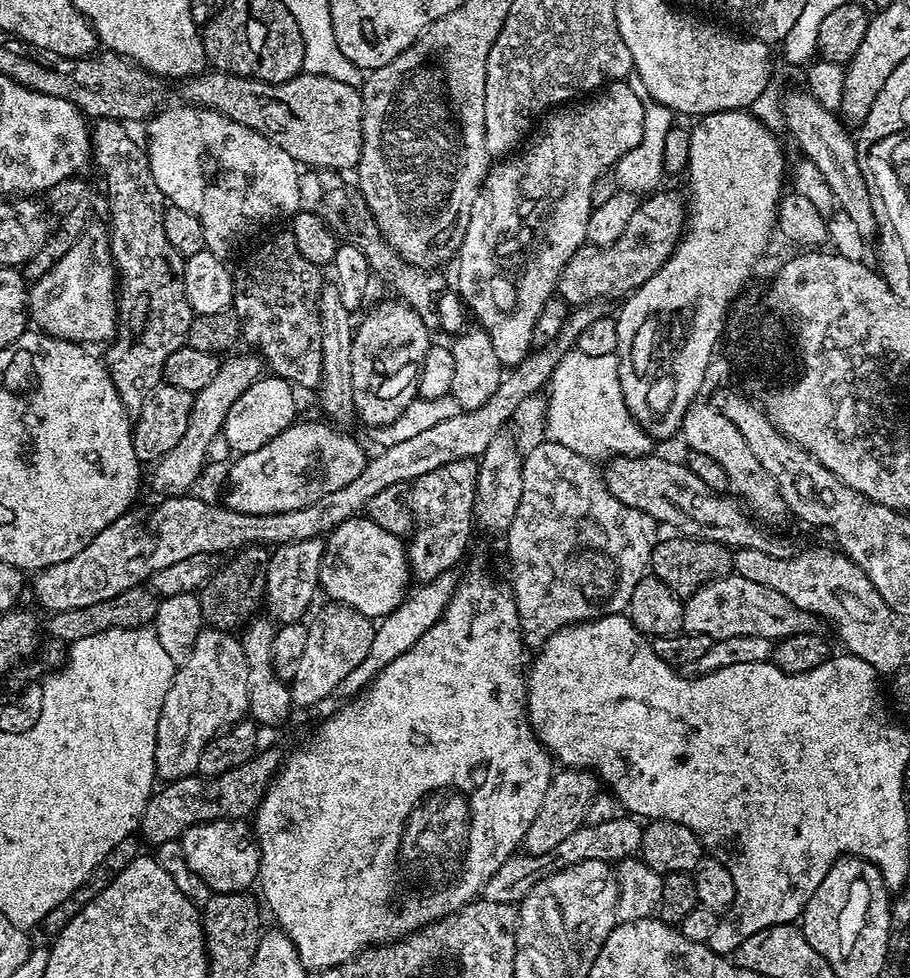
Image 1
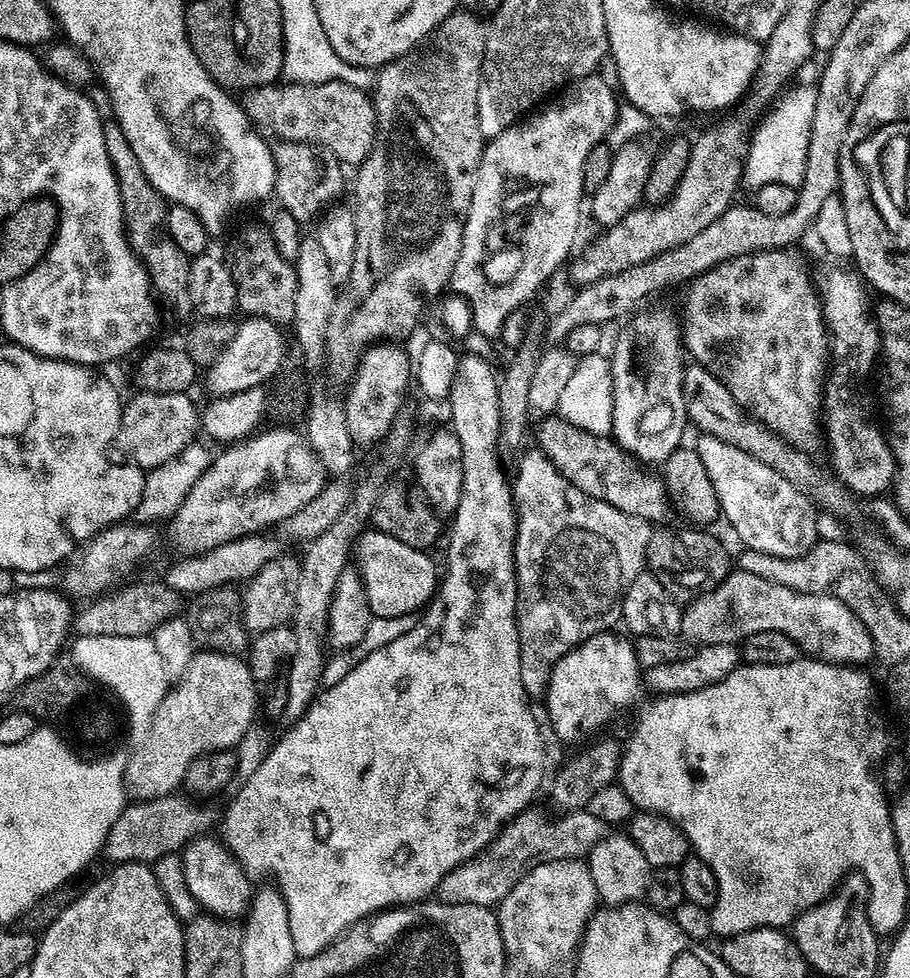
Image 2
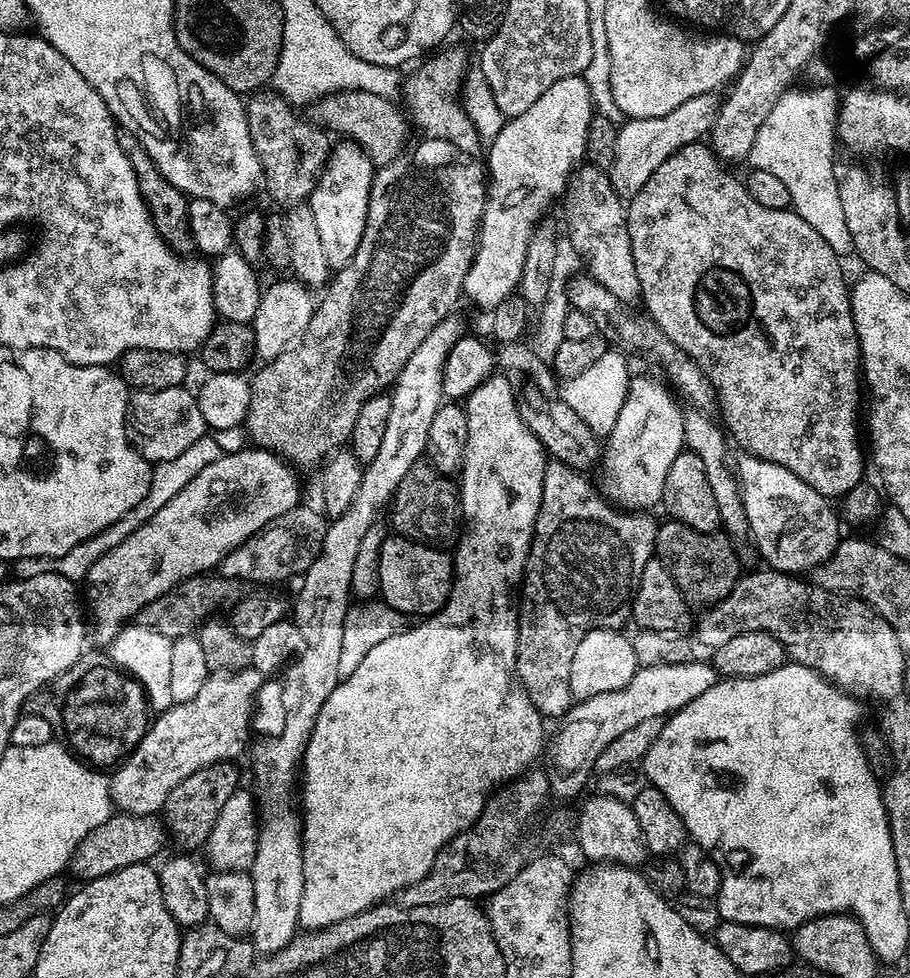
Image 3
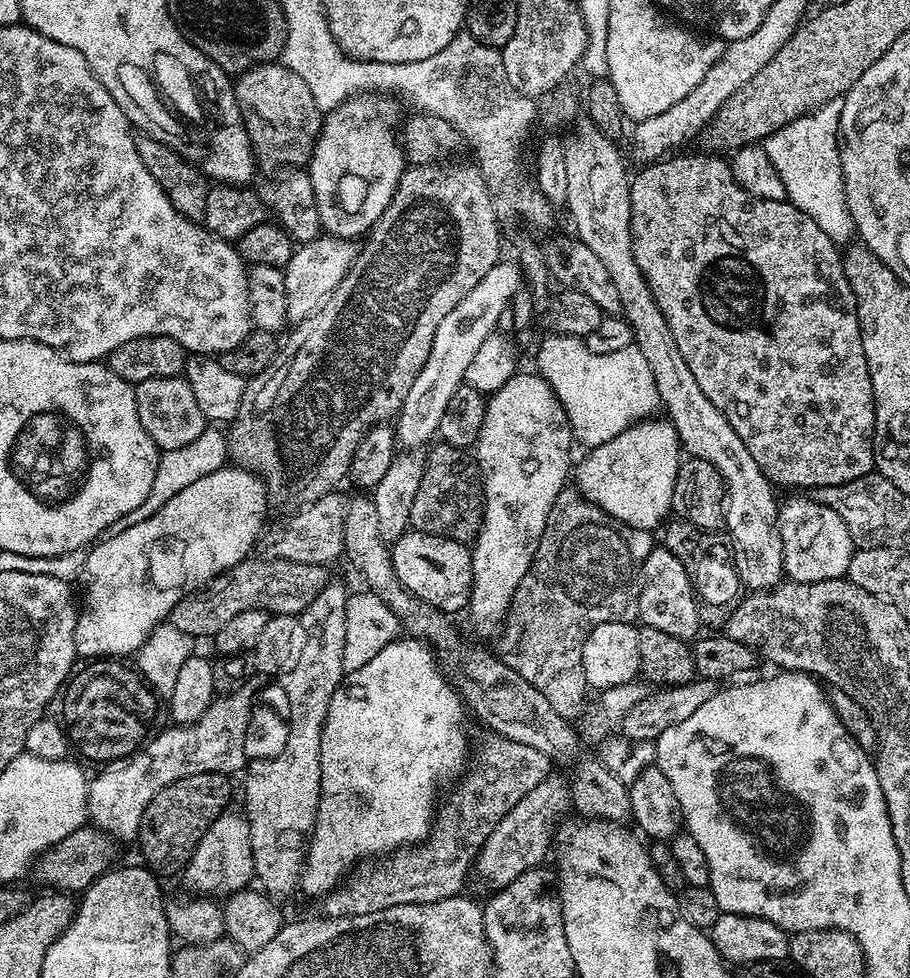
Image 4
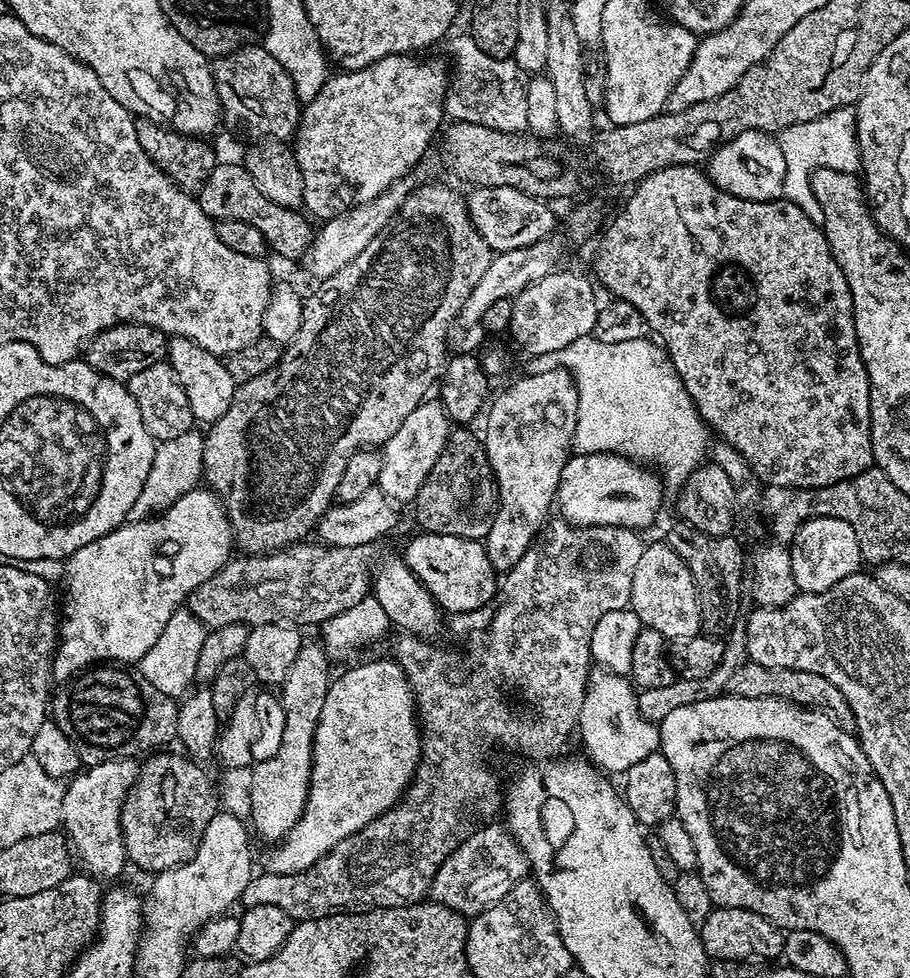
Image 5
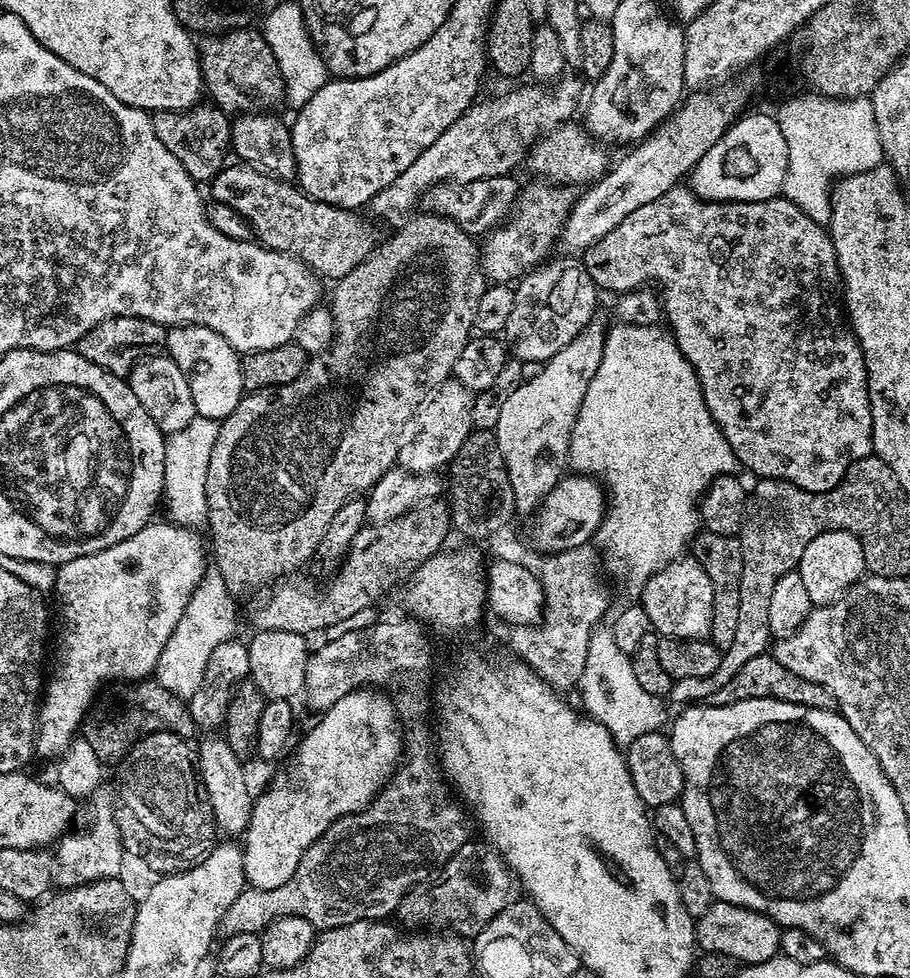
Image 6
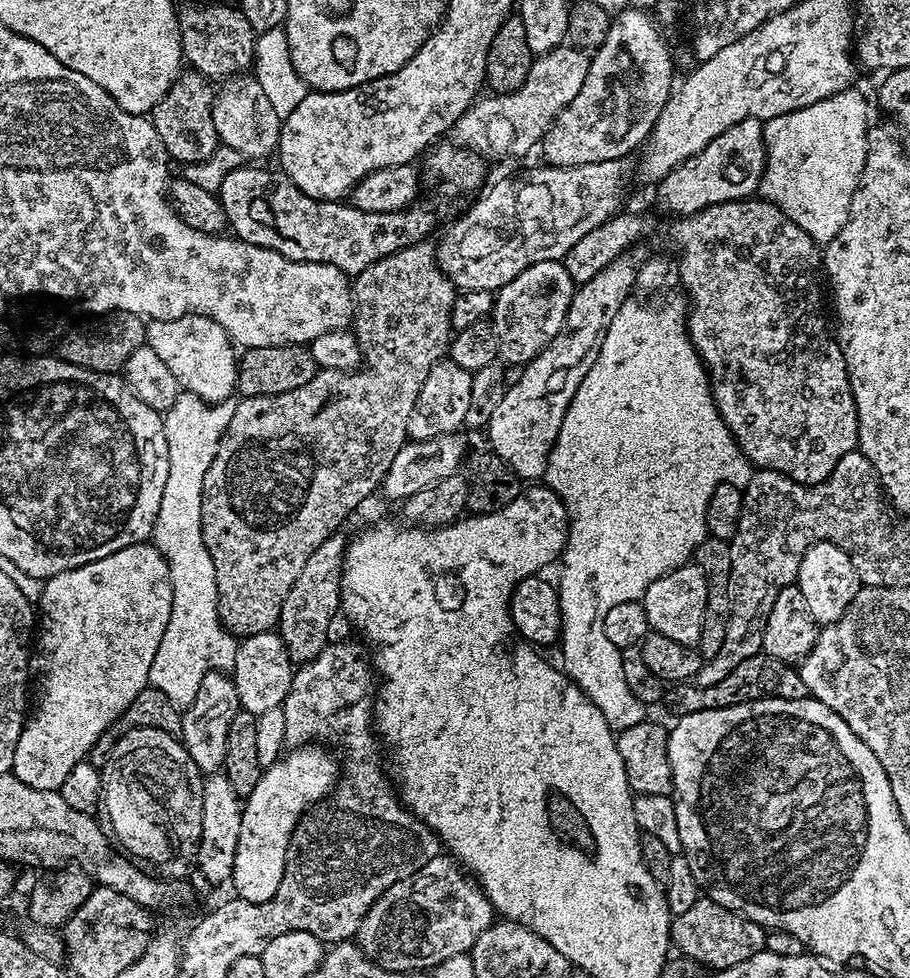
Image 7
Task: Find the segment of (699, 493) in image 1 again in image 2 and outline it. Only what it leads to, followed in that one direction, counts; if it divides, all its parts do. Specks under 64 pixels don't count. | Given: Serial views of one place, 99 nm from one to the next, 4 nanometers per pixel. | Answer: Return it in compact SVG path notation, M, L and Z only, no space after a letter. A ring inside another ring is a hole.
M551 414L539 419L536 440L539 451L554 462L554 466L568 481L592 498L598 498L626 514L634 514L649 523L659 523L670 500L661 475L646 469L643 464L629 455L611 437L596 435L576 427L563 417Z

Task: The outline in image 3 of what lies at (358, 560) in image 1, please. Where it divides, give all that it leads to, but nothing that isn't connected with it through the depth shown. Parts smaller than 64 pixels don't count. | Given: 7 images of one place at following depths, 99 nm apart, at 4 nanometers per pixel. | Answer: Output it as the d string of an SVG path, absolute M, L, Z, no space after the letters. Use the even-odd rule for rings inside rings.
M387 537L379 559L379 593L381 599L407 616L418 614L417 617L426 618L430 615L436 615L448 600L452 590L452 581L455 579L455 565L451 555L449 553L446 555L440 550L442 549L421 541L409 540L407 537Z

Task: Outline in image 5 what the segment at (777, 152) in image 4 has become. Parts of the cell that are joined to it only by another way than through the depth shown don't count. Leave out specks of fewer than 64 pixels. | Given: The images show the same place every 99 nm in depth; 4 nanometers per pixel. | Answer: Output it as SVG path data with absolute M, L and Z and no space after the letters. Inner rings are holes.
M851 107L835 108L825 116L783 129L778 139L786 158L784 196L792 204L797 204L814 223L823 225L822 206L818 206L818 198L814 198L812 189L812 172L816 168L847 172L861 167L860 152L856 144L855 111Z

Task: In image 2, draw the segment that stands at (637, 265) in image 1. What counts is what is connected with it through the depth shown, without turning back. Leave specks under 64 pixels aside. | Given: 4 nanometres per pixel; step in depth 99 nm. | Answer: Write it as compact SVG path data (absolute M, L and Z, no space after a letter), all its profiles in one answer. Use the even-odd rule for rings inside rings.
M720 120L717 124L712 124L697 140L692 144L692 153L688 159L686 170L678 182L676 191L668 197L667 201L659 205L657 212L651 212L648 206L637 206L632 211L627 212L624 218L618 223L611 225L589 248L581 247L579 251L571 257L570 279L573 285L583 286L598 282L607 276L618 274L626 270L632 264L644 263L648 259L654 259L656 255L668 251L672 247L682 246L693 238L694 234L706 230L706 226L714 222L719 215L722 215L727 208L734 204L732 195L736 192L736 187L741 187L744 178L744 160L748 157L748 141L750 139L749 129L744 129L744 124L740 120Z

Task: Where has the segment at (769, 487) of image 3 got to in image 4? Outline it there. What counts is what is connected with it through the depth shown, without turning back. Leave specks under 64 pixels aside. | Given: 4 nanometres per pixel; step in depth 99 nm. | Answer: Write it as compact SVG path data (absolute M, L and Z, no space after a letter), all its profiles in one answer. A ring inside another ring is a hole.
M819 499L792 500L778 512L780 545L784 559L784 575L794 583L826 582L847 577L854 545L846 522Z

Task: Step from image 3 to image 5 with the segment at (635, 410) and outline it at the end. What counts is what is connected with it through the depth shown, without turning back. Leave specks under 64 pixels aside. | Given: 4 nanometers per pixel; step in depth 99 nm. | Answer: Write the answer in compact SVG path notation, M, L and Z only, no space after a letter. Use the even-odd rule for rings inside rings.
M595 452L594 454L569 455L566 466L562 470L562 478L558 482L555 503L561 508L563 519L577 528L586 526L614 526L615 528L631 528L645 530L656 520L660 512L660 502L666 493L661 477L651 467L626 456L615 456L612 452Z

